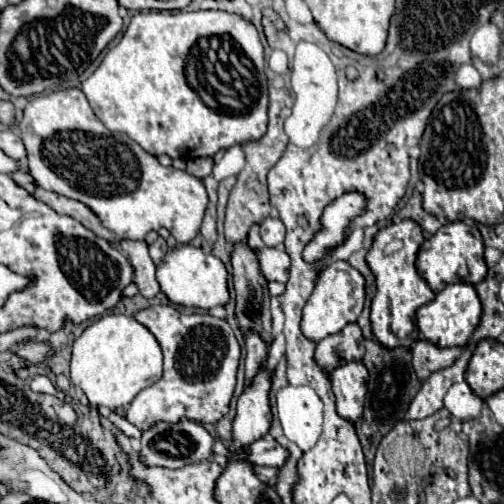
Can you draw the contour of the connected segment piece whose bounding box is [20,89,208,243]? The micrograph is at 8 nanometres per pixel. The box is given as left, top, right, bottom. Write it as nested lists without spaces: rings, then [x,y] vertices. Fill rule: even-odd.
[[[80,89],[54,91],[28,99],[20,131],[28,151],[28,169],[36,185],[86,203],[102,219],[102,225],[114,231],[120,239],[144,239],[152,229],[158,231],[160,227],[166,227],[178,243],[188,243],[196,237],[208,203],[202,181],[186,171],[162,167],[154,155],[146,153],[128,135],[106,129]]]

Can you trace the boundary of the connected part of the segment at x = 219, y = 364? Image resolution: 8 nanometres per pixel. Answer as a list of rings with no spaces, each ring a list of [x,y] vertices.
[[[152,305],[138,311],[134,317],[160,343],[164,353],[164,375],[136,395],[126,411],[126,419],[142,431],[148,431],[160,421],[178,423],[182,417],[200,425],[220,421],[228,413],[240,361],[240,345],[232,327],[210,313],[182,315],[170,305]]]

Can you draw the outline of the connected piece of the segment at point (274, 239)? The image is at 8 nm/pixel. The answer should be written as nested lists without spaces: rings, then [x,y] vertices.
[[[264,219],[262,225],[260,225],[260,235],[262,235],[262,241],[266,247],[278,247],[284,243],[284,223],[280,219]]]

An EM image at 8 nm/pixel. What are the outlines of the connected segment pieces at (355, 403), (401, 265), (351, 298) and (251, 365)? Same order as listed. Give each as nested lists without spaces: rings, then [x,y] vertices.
[[[352,361],[336,367],[330,373],[332,377],[332,391],[336,395],[336,409],[344,419],[358,421],[364,407],[366,397],[366,377],[368,369],[362,361]]]
[[[394,217],[392,225],[378,231],[366,261],[376,275],[376,295],[372,299],[372,331],[384,347],[410,347],[418,341],[420,331],[416,331],[416,311],[424,303],[432,303],[436,293],[424,283],[416,271],[416,255],[424,243],[422,227],[412,219]]]
[[[334,261],[324,267],[318,277],[318,283],[304,307],[302,315],[302,333],[312,339],[320,341],[330,333],[338,333],[346,323],[356,321],[362,313],[366,301],[366,279],[356,271],[348,261]]]
[[[254,329],[244,331],[244,337],[246,337],[246,383],[250,383],[250,379],[264,363],[264,355],[268,353],[268,347]]]

